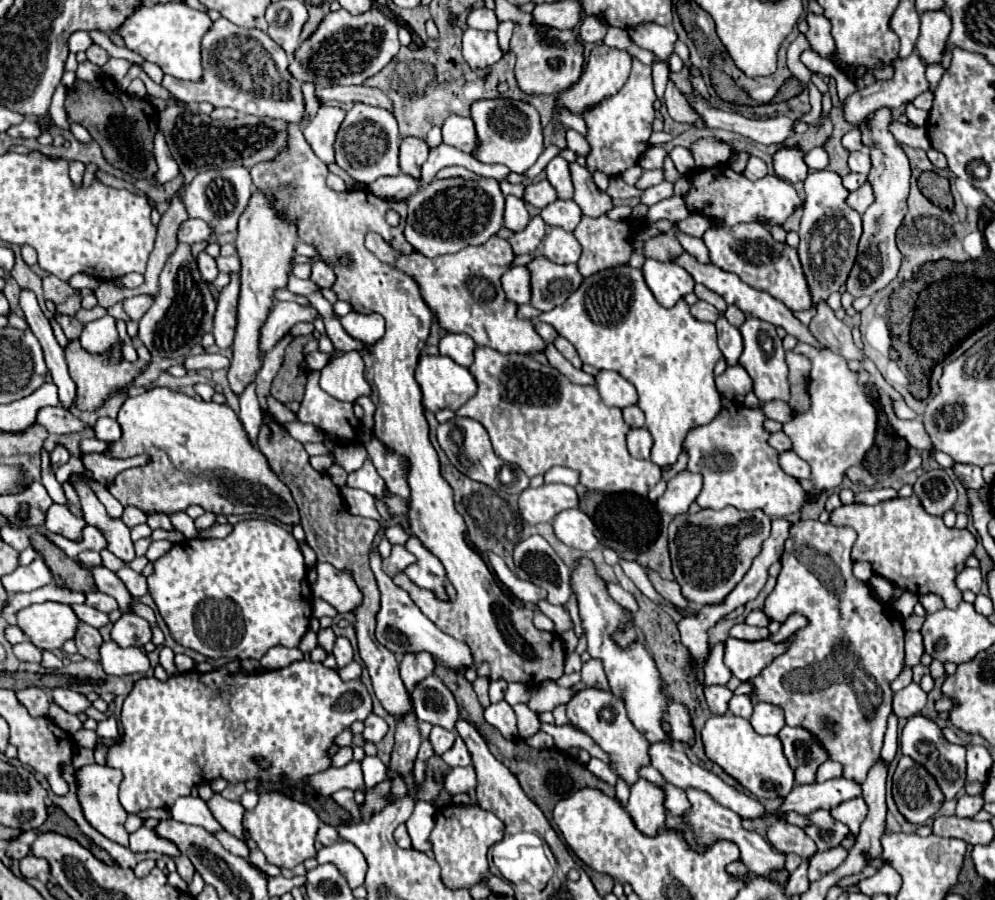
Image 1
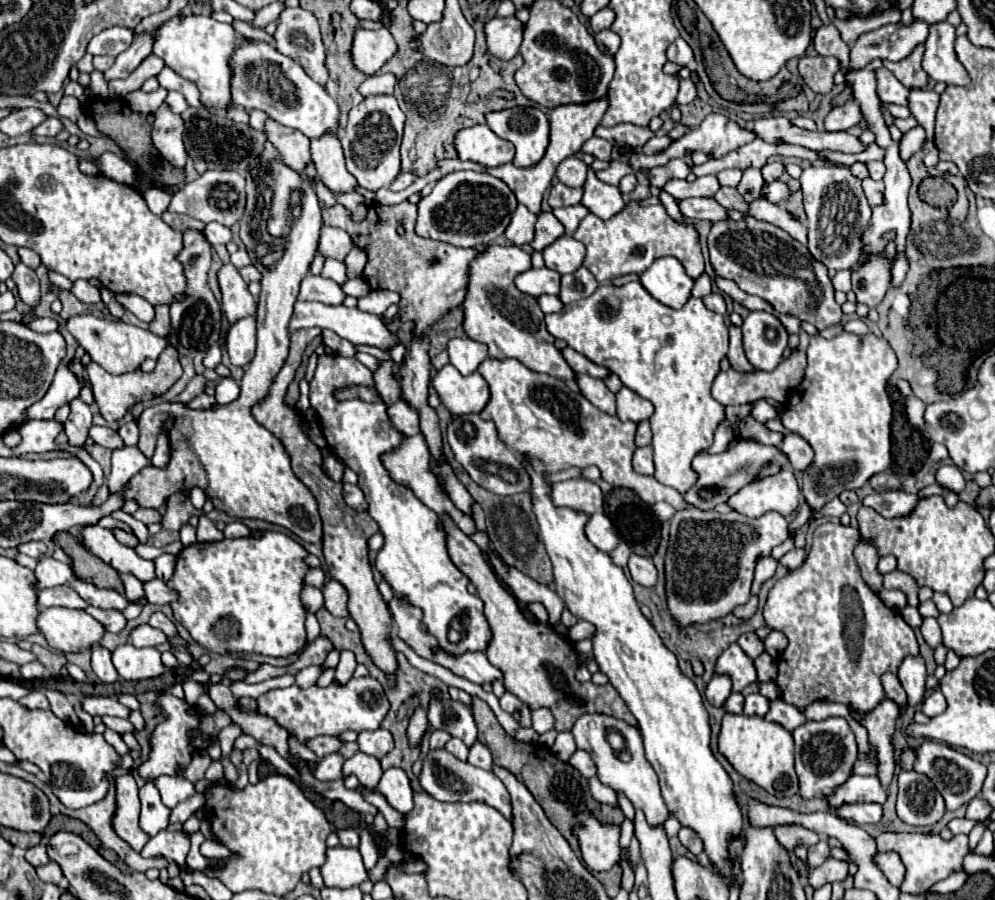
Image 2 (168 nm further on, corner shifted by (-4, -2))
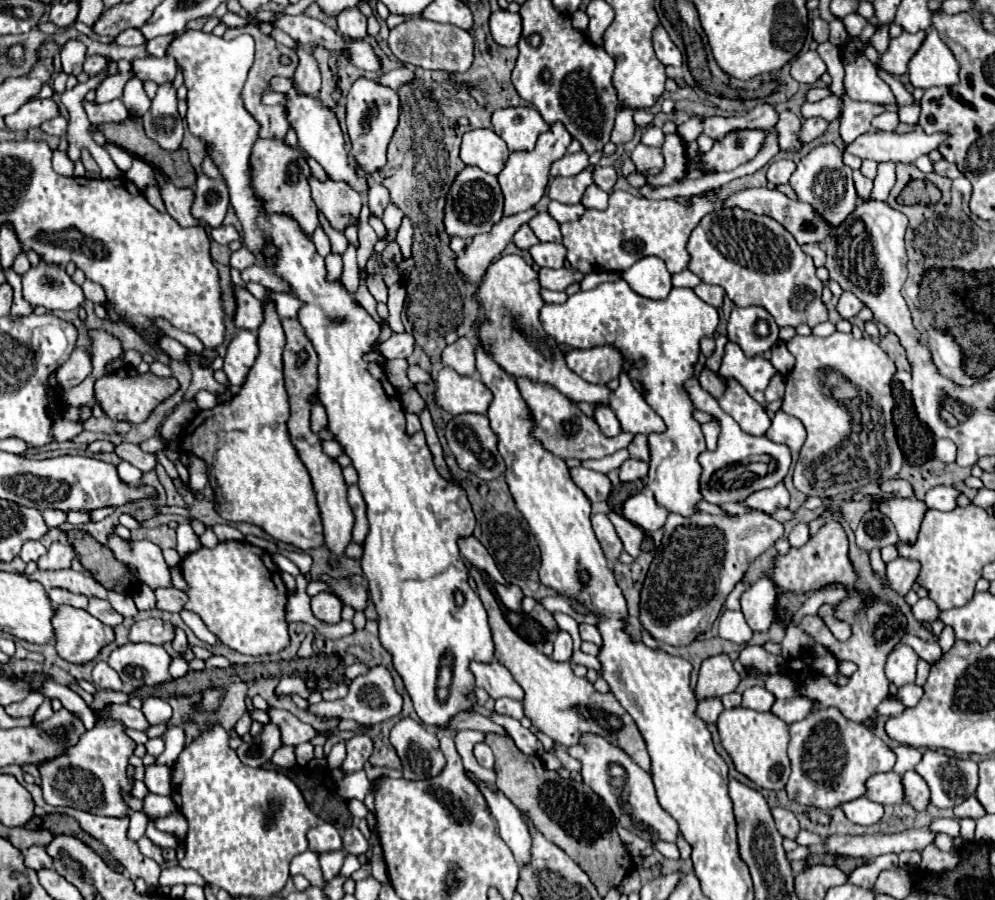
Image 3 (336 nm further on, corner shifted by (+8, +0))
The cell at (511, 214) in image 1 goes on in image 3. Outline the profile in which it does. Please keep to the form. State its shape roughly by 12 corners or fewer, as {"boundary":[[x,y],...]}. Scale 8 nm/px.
{"boundary":[[522,225],[514,235],[518,249],[528,249],[538,241],[528,225]]}

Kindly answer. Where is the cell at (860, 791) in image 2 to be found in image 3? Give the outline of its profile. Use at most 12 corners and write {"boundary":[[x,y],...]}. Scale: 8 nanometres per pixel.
{"boundary":[[902,775],[870,777],[866,797],[882,805],[906,801]]}

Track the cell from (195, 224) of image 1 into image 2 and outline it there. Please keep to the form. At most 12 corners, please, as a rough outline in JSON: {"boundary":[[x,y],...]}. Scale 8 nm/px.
{"boundary":[[206,223],[202,233],[210,245],[232,239],[230,229],[220,223]]}

